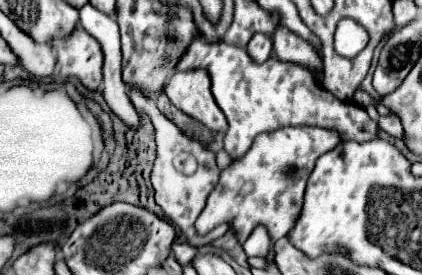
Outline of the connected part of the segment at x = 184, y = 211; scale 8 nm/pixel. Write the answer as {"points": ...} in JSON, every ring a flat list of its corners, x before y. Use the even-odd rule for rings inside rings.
{"points":[[128,86,128,96,134,104,136,110,144,112,148,116,148,120,152,122,154,126,154,136,156,136,156,160,154,160,154,168,152,168,152,176,150,176,150,182,154,186,154,198,156,198,156,204,164,210,166,218,176,224,182,234,186,236,188,244,192,246,206,246,206,244,212,244,214,240,218,240,220,236,224,236,228,230,230,230,230,224,220,224,216,226,210,234,206,236,198,236,196,230,194,230,194,222,198,218,198,214,202,212,204,204,206,204,206,198,210,196,212,188,216,188,218,184,218,176,220,176,220,170,216,166,216,154,212,150,208,150,206,146,202,146,198,140,192,140,188,138,172,120,168,120,154,104,154,100,148,100,148,96,140,94,138,88,132,88],[182,152,188,152,196,158,196,170,192,174,184,174,176,162,178,162,178,156]]}

